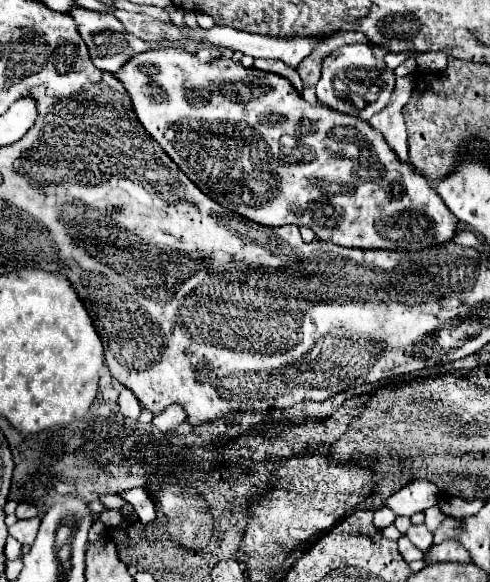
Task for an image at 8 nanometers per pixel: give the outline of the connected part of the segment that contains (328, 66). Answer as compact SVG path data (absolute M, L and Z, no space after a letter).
M345 45L323 59L323 73L317 83L317 99L335 111L365 117L369 121L375 113L389 105L395 89L395 71L379 59L371 45Z

